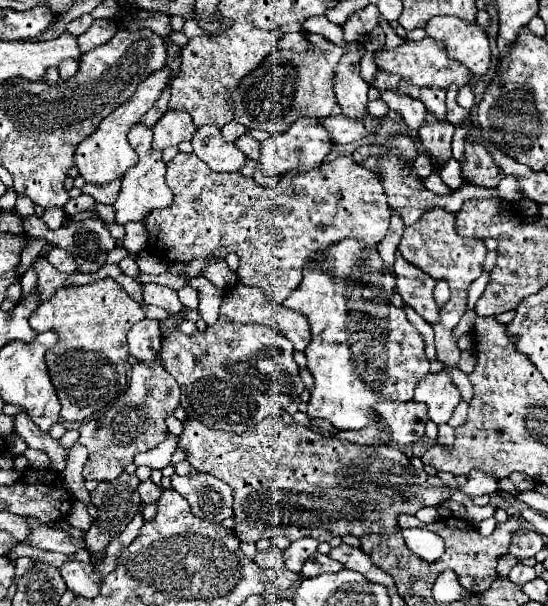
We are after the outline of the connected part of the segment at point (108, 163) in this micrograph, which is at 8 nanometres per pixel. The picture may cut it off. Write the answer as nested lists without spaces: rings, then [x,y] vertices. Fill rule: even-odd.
[[[168,67],[152,73],[146,81],[140,83],[140,87],[136,89],[136,93],[126,101],[122,103],[118,109],[114,109],[108,117],[102,119],[102,123],[98,125],[98,129],[88,135],[78,147],[76,147],[76,155],[74,155],[74,163],[76,163],[76,169],[80,173],[80,177],[86,181],[86,183],[94,183],[94,185],[106,185],[114,179],[120,179],[124,177],[124,173],[134,167],[138,155],[134,155],[134,149],[130,147],[128,139],[126,139],[126,133],[130,129],[130,125],[138,123],[140,117],[156,103],[158,95],[162,93],[162,89],[166,87],[168,83]]]

